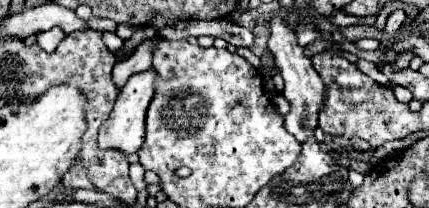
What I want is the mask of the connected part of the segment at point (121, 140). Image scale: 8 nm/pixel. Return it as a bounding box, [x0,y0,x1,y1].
[99,68,157,154]

